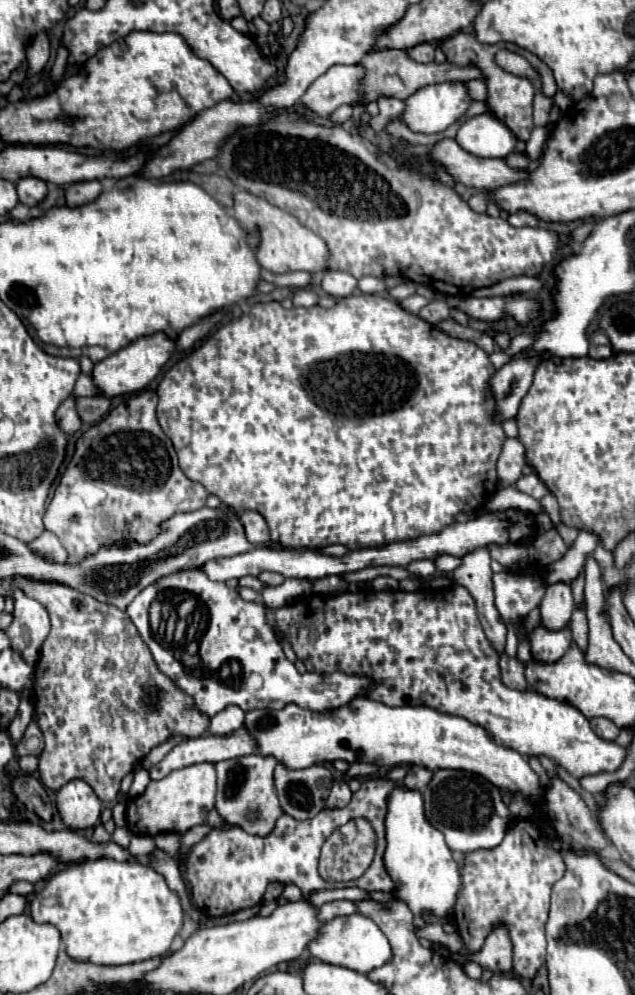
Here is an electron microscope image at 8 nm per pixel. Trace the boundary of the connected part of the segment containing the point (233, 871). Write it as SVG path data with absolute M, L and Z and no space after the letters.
M374 777L362 781L362 787L352 795L352 801L342 809L332 811L320 811L316 817L306 821L296 821L294 817L282 815L274 827L274 831L266 837L250 835L240 827L232 827L228 831L224 829L212 829L200 843L196 843L190 851L190 857L186 861L188 865L188 883L192 885L192 895L196 907L210 917L224 917L230 913L236 913L246 907L254 907L262 901L264 889L272 881L280 881L284 885L294 883L302 889L304 895L326 889L326 881L318 879L318 855L324 839L336 829L342 827L346 821L356 817L366 817L376 835L376 857L372 865L366 869L366 873L356 881L346 883L328 883L328 889L340 889L340 887L360 887L366 891L386 891L392 893L396 889L394 881L390 879L386 867L384 867L384 849L386 849L386 825L384 817L388 811L388 797L396 789L396 783L390 779Z

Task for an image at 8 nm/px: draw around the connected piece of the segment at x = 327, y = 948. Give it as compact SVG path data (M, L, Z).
M354 913L348 919L336 917L324 923L324 929L320 929L320 937L316 937L312 945L308 945L308 951L312 953L312 957L324 963L356 969L358 973L370 973L372 969L378 969L392 959L392 949L390 949L386 935L380 931L380 927L370 917L362 913Z

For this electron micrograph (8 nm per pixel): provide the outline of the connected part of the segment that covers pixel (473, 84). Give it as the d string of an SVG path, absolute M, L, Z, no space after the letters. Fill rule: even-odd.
M480 79L466 81L464 85L466 85L468 95L470 95L474 101L486 101L486 85L484 85Z

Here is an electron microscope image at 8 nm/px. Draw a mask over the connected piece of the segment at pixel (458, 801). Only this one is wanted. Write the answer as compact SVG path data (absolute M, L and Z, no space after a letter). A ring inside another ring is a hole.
M440 769L422 791L422 797L428 823L442 831L452 851L472 853L478 849L494 849L502 843L512 813L502 801L500 789L488 779L468 771Z

